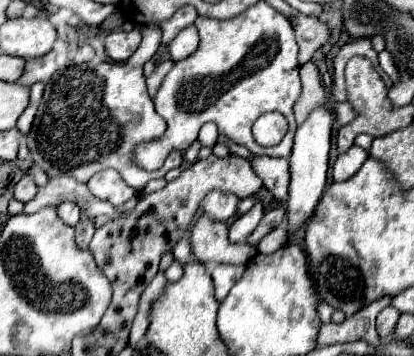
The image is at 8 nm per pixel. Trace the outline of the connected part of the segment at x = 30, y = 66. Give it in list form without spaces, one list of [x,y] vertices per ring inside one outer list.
[[[55,51],[37,57],[37,59],[27,59],[25,63],[25,73],[17,79],[19,85],[31,87],[33,83],[47,83],[51,79],[51,75],[57,71],[57,63],[55,63]]]

